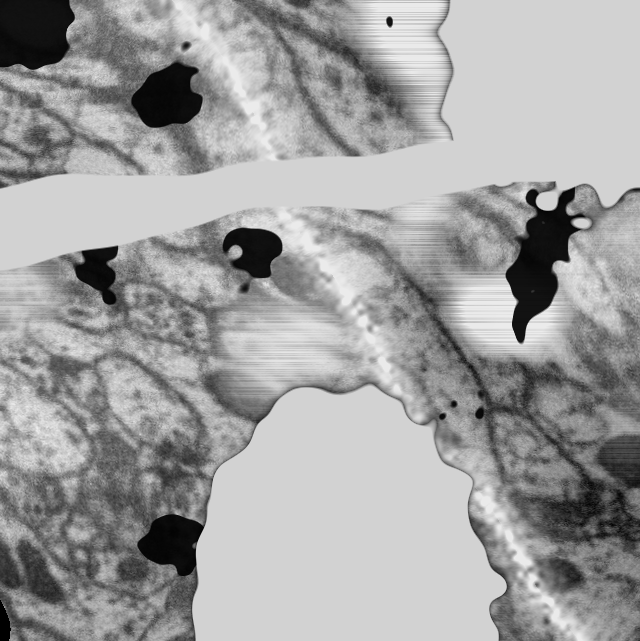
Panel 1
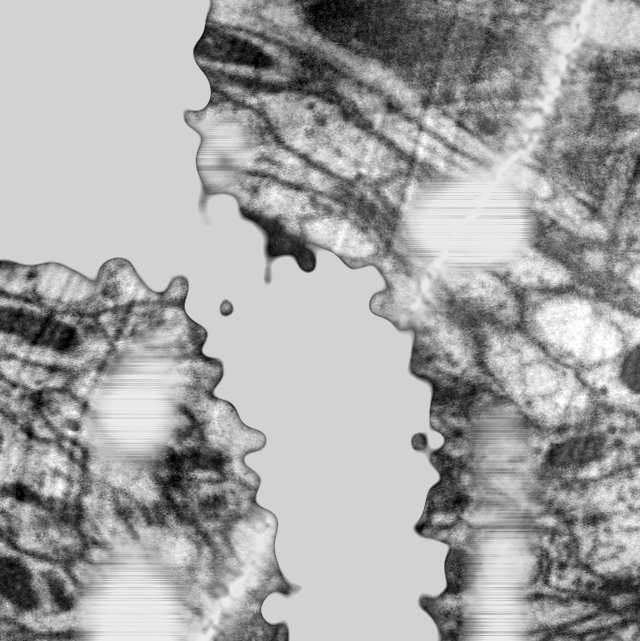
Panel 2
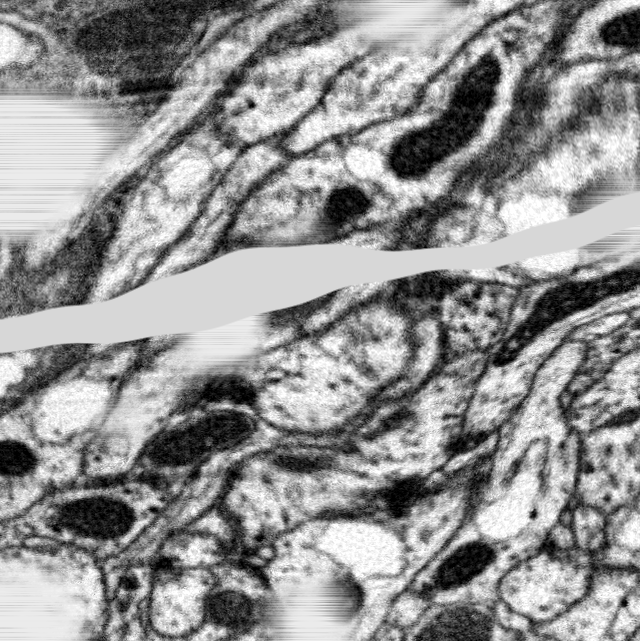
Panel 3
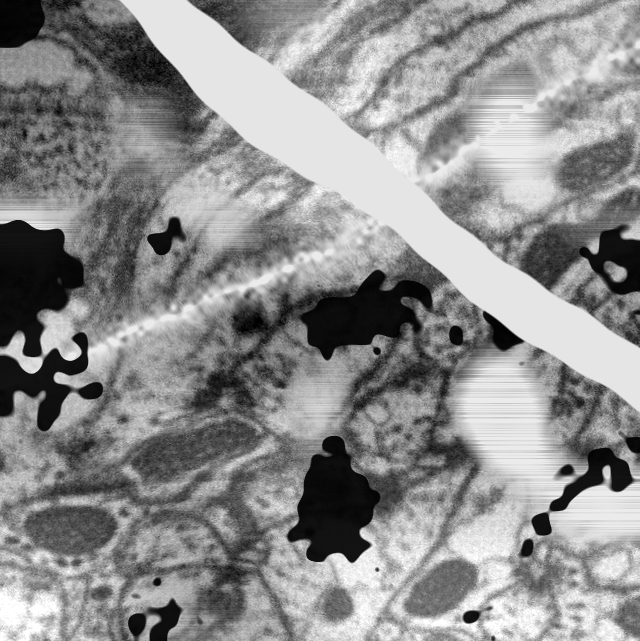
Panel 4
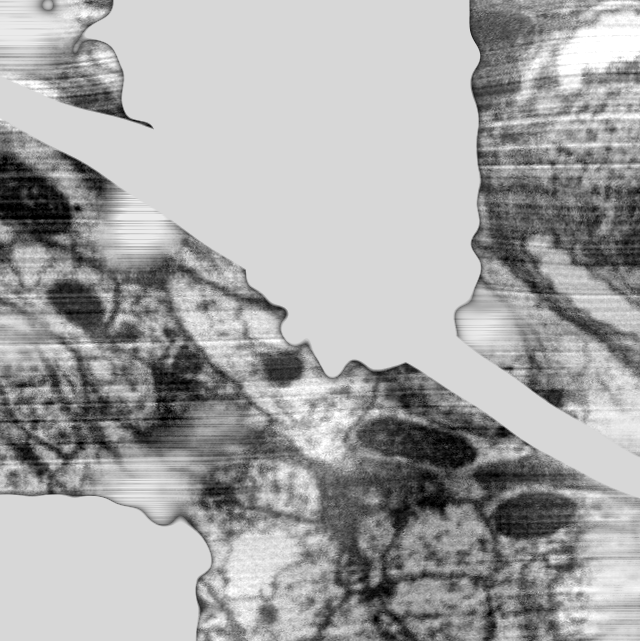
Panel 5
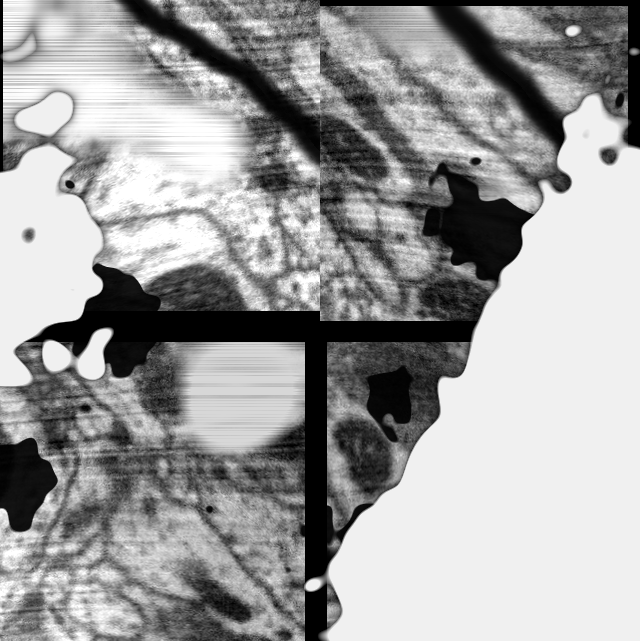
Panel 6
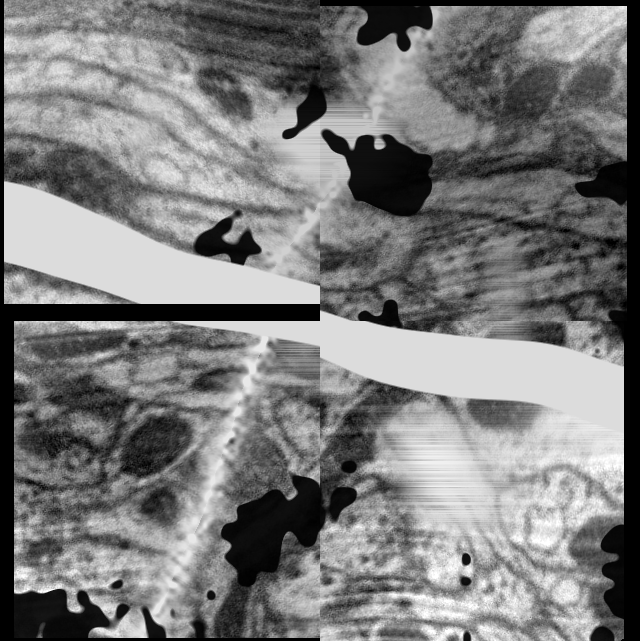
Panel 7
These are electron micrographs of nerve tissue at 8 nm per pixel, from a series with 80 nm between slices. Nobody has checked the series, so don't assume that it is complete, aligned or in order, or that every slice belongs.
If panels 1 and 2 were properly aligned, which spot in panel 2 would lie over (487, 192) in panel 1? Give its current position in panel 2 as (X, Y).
(463, 163)

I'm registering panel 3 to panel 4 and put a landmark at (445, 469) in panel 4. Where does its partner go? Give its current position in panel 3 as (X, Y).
(472, 454)

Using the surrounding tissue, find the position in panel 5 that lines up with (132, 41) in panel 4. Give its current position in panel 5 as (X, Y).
(537, 4)

